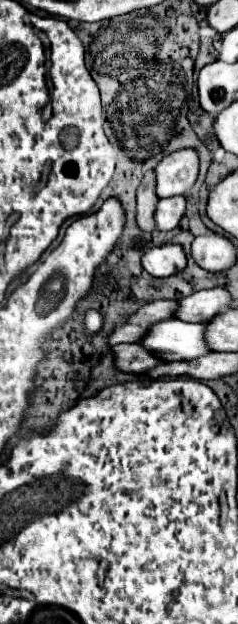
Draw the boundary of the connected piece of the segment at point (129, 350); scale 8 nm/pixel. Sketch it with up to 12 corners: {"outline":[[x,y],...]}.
{"outline":[[115,345],[119,371],[141,373],[161,361],[141,345]]}

